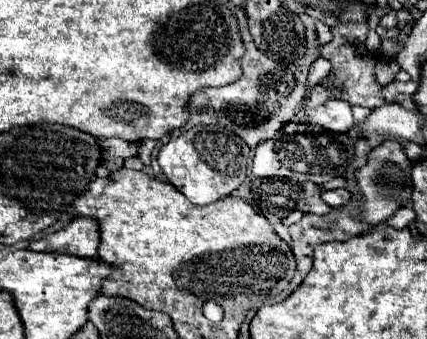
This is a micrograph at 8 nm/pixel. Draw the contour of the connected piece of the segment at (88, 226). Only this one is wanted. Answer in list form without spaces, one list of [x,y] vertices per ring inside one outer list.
[[[76,217],[64,229],[32,241],[32,251],[58,251],[78,257],[96,257],[100,245],[100,223],[92,217]]]

